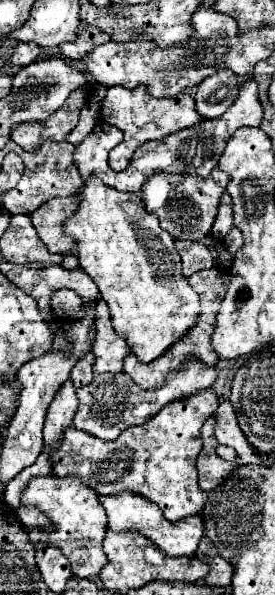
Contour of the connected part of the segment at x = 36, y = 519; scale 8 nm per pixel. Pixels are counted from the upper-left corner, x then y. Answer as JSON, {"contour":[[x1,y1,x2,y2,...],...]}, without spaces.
{"contour":[[20,506,16,510,18,514,18,520,24,524,24,526,44,526,48,528,48,518,44,518,42,514,38,514,38,510,32,510,32,508,26,508,26,506]]}

